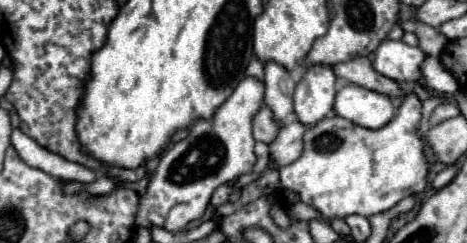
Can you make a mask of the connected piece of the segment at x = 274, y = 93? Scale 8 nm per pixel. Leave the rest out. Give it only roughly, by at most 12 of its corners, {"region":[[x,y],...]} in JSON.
{"region":[[266,64],[264,104],[278,124],[292,114],[294,80]]}

